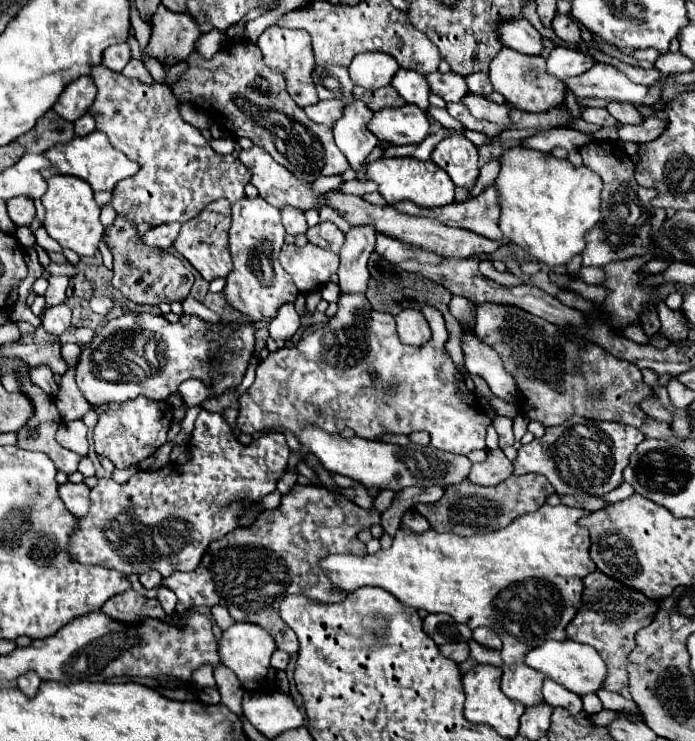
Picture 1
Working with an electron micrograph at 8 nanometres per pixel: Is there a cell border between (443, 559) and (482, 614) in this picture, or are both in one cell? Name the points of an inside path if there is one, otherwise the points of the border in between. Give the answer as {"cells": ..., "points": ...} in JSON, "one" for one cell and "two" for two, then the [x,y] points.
{"cells":"one","points":[[478,603]]}

